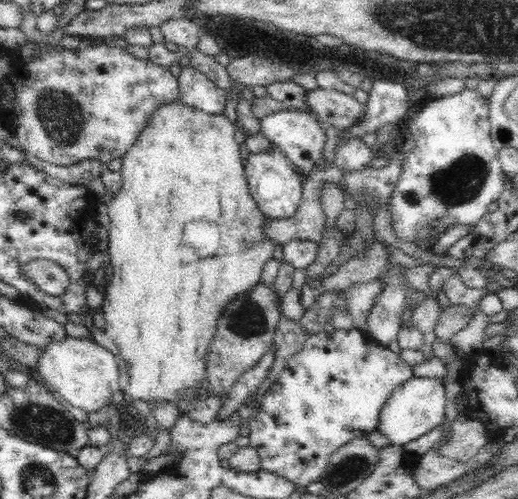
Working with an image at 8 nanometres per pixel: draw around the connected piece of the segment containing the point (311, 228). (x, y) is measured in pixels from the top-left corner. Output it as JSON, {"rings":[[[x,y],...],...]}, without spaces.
{"rings":[[[307,178],[302,186],[302,200],[297,211],[285,219],[272,219],[265,229],[267,238],[281,245],[295,239],[321,243],[327,228],[323,204],[317,195],[317,179]]]}

